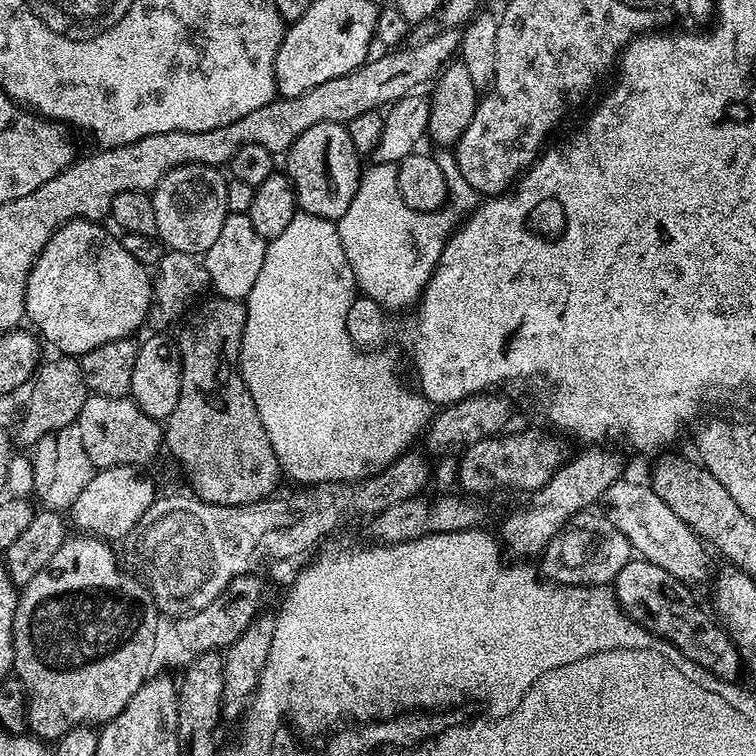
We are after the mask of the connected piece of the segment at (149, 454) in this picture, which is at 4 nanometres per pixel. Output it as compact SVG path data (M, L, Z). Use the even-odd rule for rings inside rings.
M90 394L74 424L81 428L86 455L96 470L127 464L148 466L144 464L162 452L161 421L150 418L131 398Z

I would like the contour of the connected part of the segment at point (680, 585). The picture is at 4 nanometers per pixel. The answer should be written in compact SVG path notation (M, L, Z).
M633 558L616 576L614 591L620 607L635 624L640 624L646 630L670 641L678 651L686 654L686 658L690 658L710 674L729 682L735 681L739 672L741 675L742 661L736 645L727 631L709 613L708 617L696 605L695 598L688 593L691 592L689 585L678 577L671 576L649 560Z

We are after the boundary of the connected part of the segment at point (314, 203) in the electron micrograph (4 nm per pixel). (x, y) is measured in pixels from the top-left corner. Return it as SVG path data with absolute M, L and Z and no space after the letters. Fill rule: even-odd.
M318 122L318 126L310 126L310 130L306 130L306 134L298 134L298 138L289 146L286 159L288 159L286 175L292 180L296 191L296 203L299 211L333 222L340 220L342 214L346 214L346 206L350 206L350 202L358 190L362 171L362 157L354 150L354 142L350 142L347 127L334 122Z

